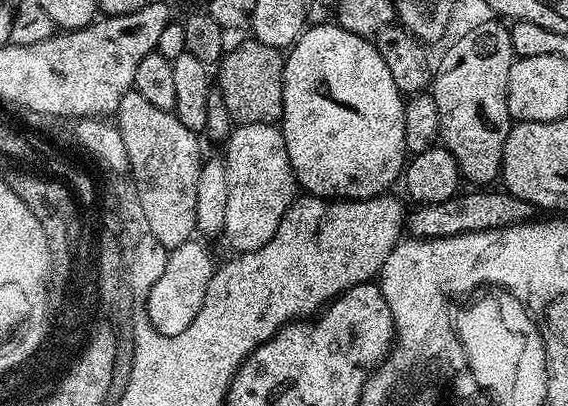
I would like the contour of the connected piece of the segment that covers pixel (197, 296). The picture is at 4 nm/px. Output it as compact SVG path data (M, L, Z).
M190 238L184 245L173 248L167 257L167 264L160 274L159 280L151 285L144 306L145 318L158 330L160 335L184 333L196 313L200 313L200 305L204 305L204 293L208 293L208 283L214 276L216 260L210 251L197 238Z

